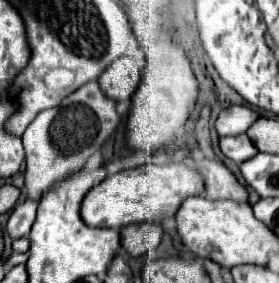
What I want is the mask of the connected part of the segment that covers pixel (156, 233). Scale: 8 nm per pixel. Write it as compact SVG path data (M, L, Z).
M130 224L126 228L120 228L120 240L122 248L128 252L128 256L142 256L150 250L154 250L162 240L162 226L158 224Z

